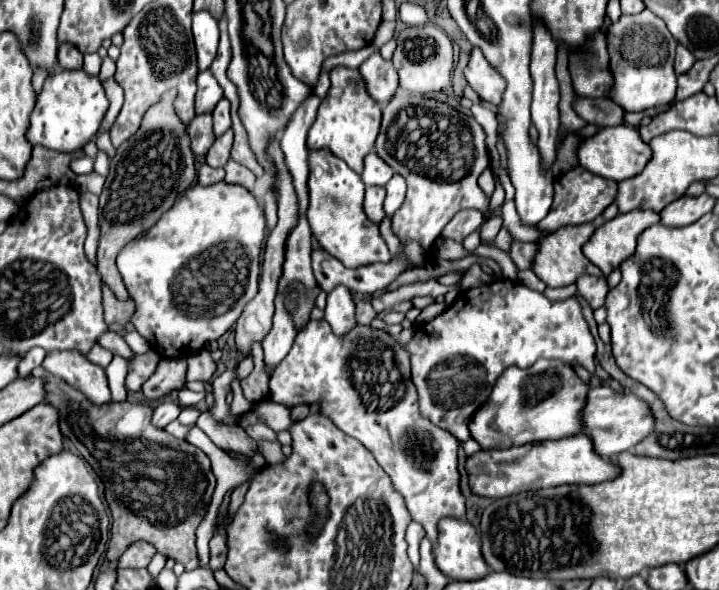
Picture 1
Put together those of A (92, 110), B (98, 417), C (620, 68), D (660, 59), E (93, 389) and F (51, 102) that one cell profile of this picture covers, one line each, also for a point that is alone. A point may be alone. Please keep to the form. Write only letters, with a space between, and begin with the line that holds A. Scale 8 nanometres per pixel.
A F
B
C D
E

